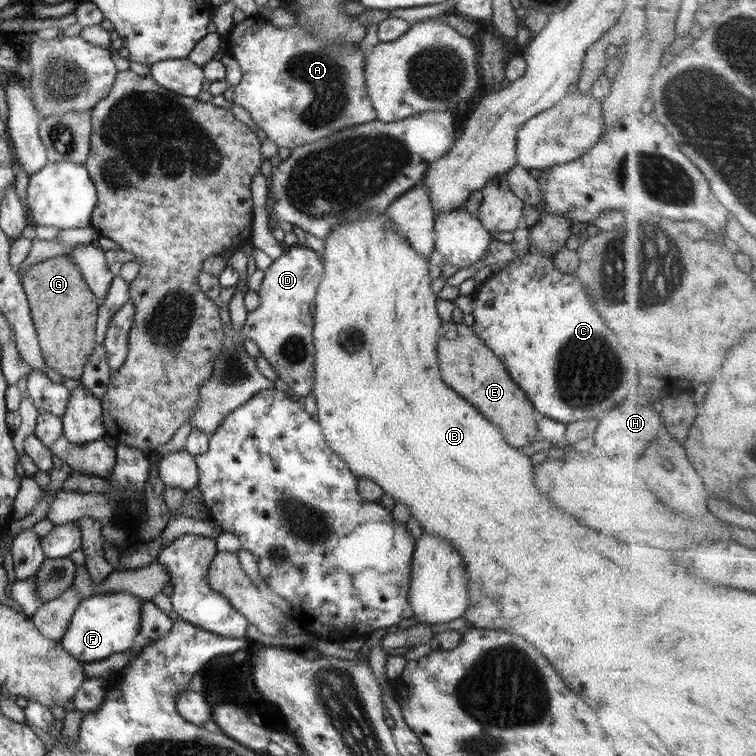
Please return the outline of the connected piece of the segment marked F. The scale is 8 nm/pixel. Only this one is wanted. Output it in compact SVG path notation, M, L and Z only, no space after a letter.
M107 592L82 599L76 607L60 646L76 660L90 663L105 660L134 646L140 633L141 599L122 592Z

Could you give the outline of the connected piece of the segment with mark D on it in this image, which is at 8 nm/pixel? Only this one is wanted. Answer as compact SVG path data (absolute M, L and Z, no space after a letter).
M304 245L287 247L280 258L273 260L265 274L258 292L260 305L248 313L242 336L258 345L261 356L271 364L278 379L286 382L303 400L310 394L315 381L314 319L310 306L324 278L323 258Z

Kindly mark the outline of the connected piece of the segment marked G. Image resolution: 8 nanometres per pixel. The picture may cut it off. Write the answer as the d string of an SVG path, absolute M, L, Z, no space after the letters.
M69 255L53 256L30 265L25 270L19 278L27 294L45 363L62 376L78 380L97 345L99 301L88 289L76 263Z

